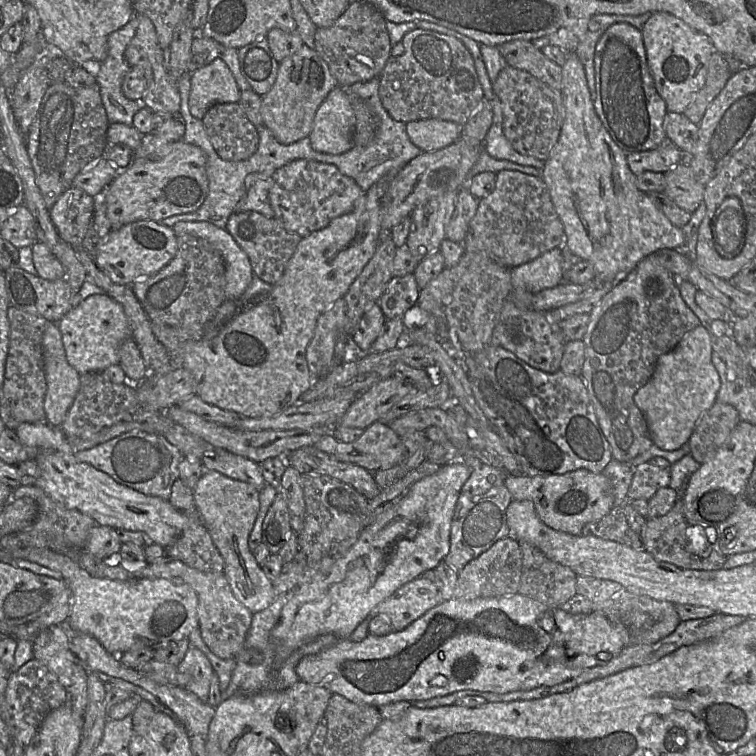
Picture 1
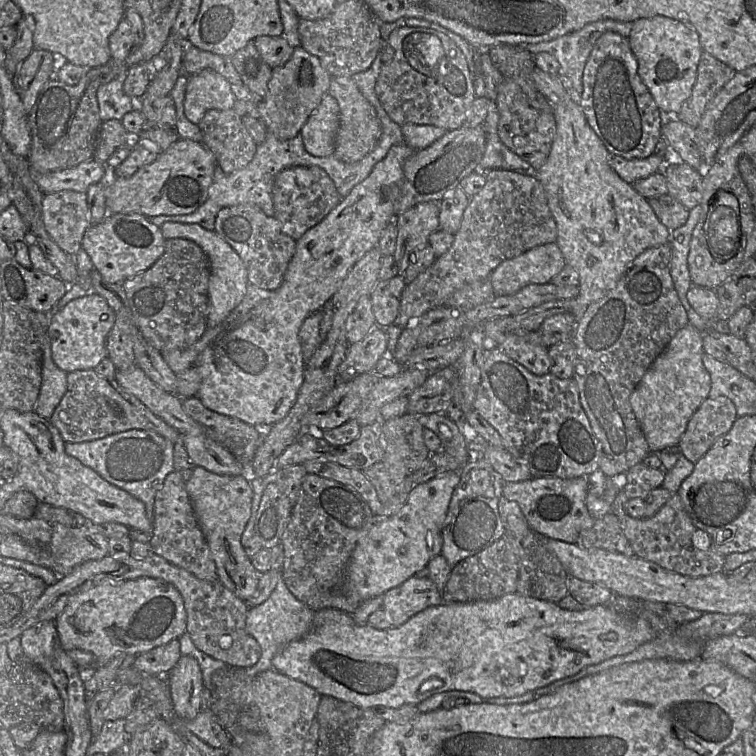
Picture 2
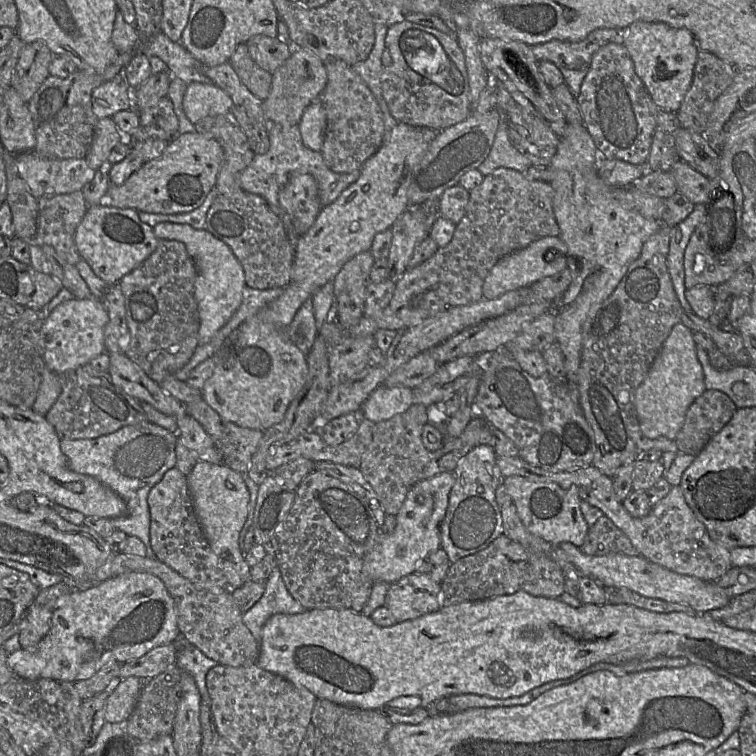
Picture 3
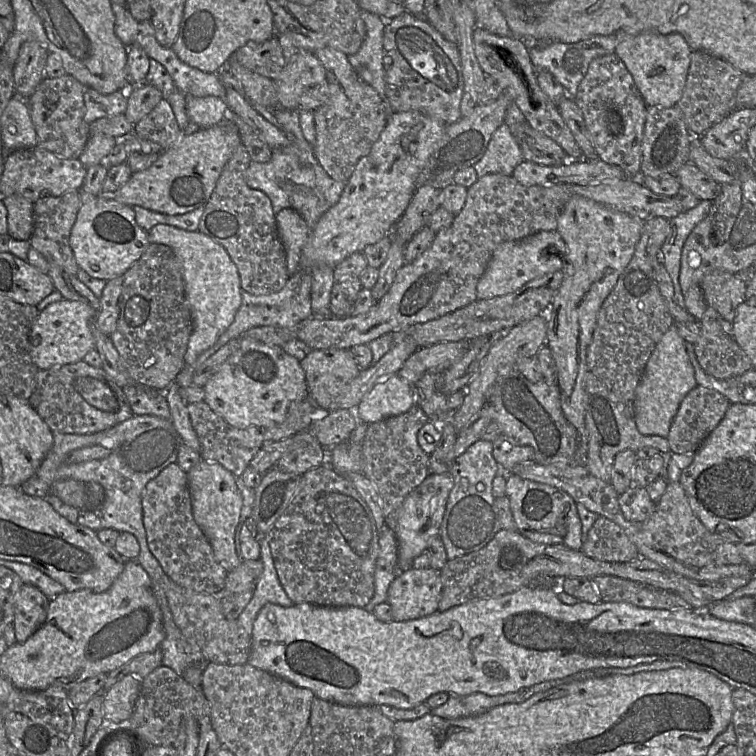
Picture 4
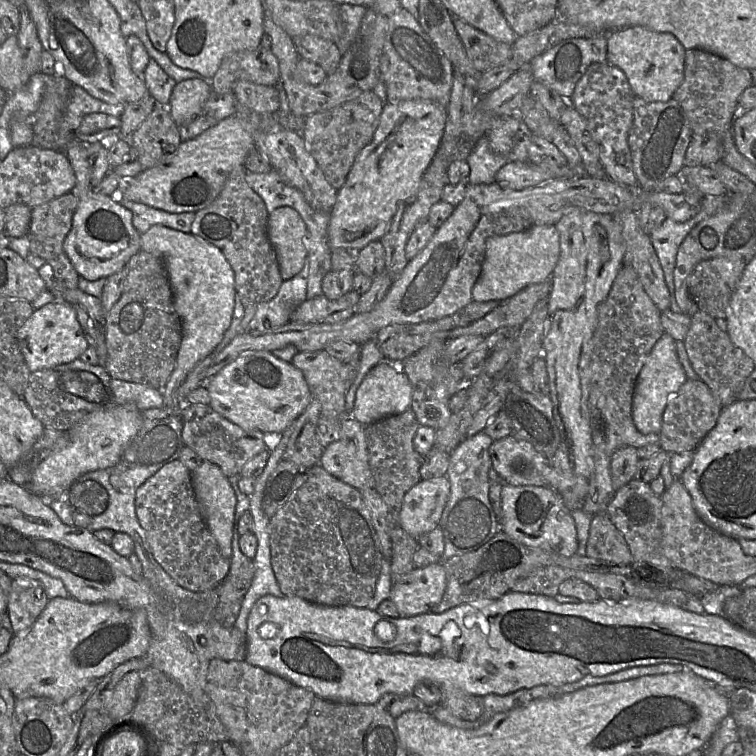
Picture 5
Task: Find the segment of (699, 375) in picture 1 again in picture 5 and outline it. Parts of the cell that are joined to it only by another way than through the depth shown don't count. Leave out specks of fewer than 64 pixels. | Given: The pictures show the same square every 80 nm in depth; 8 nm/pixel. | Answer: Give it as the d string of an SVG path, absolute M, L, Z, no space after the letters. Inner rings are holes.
M664 333L652 348L635 384L632 418L639 432L659 434L662 415L669 399L678 392L687 379L677 355L676 340L671 335Z

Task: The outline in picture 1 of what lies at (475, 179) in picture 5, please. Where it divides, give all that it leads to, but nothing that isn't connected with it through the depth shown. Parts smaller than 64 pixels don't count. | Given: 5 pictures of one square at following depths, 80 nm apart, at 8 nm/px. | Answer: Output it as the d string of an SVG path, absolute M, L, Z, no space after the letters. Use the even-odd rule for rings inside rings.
M495 97L492 101L493 121L483 143L483 148L494 159L508 160L510 162L530 166L538 169L544 168L545 162L534 157L525 156L518 153L503 132L503 111L499 98Z

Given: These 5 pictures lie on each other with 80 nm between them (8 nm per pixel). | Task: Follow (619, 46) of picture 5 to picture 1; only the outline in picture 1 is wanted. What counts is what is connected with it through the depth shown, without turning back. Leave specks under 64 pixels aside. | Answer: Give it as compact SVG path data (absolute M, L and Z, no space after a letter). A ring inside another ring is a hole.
M655 12L641 28L647 63L655 87L664 99L667 111L684 114L685 109L704 86L709 58L717 52L710 38L692 29L667 12Z

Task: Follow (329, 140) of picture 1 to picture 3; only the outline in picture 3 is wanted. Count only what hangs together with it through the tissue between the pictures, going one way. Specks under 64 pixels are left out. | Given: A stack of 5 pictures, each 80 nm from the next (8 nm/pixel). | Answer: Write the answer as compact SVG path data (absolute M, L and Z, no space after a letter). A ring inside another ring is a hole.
M320 100L312 102L303 112L299 129L304 145L320 152L326 130L326 111Z

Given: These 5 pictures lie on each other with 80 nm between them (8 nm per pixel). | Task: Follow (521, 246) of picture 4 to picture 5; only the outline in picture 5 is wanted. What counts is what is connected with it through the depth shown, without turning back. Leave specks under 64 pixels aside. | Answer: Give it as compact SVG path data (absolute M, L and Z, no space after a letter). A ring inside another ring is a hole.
M555 225L533 226L525 231L489 237L480 275L472 288L472 300L487 302L509 298L531 284L550 279L560 255Z

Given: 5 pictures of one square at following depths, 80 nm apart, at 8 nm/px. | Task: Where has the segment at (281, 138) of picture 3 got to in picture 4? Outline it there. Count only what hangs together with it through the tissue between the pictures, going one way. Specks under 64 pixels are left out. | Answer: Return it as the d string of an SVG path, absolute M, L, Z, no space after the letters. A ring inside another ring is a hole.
M280 107L273 110L290 142L287 146L273 149L271 159L267 162L251 161L245 171L245 181L249 187L259 189L269 197L275 214L286 207L293 208L311 230L321 216L338 202L346 182L334 180L320 165L312 145L303 136L298 110Z

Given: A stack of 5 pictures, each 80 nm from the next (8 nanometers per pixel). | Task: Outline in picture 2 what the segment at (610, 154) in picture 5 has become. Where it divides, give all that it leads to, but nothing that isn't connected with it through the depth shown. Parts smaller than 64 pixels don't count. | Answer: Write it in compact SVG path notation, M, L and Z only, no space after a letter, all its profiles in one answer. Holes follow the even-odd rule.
M612 31L604 33L596 42L583 73L583 89L579 97L587 122L603 142L612 156L625 159L643 159L655 153L662 140L662 126L667 122L657 106L648 87L638 73L638 62L633 54L629 40Z

